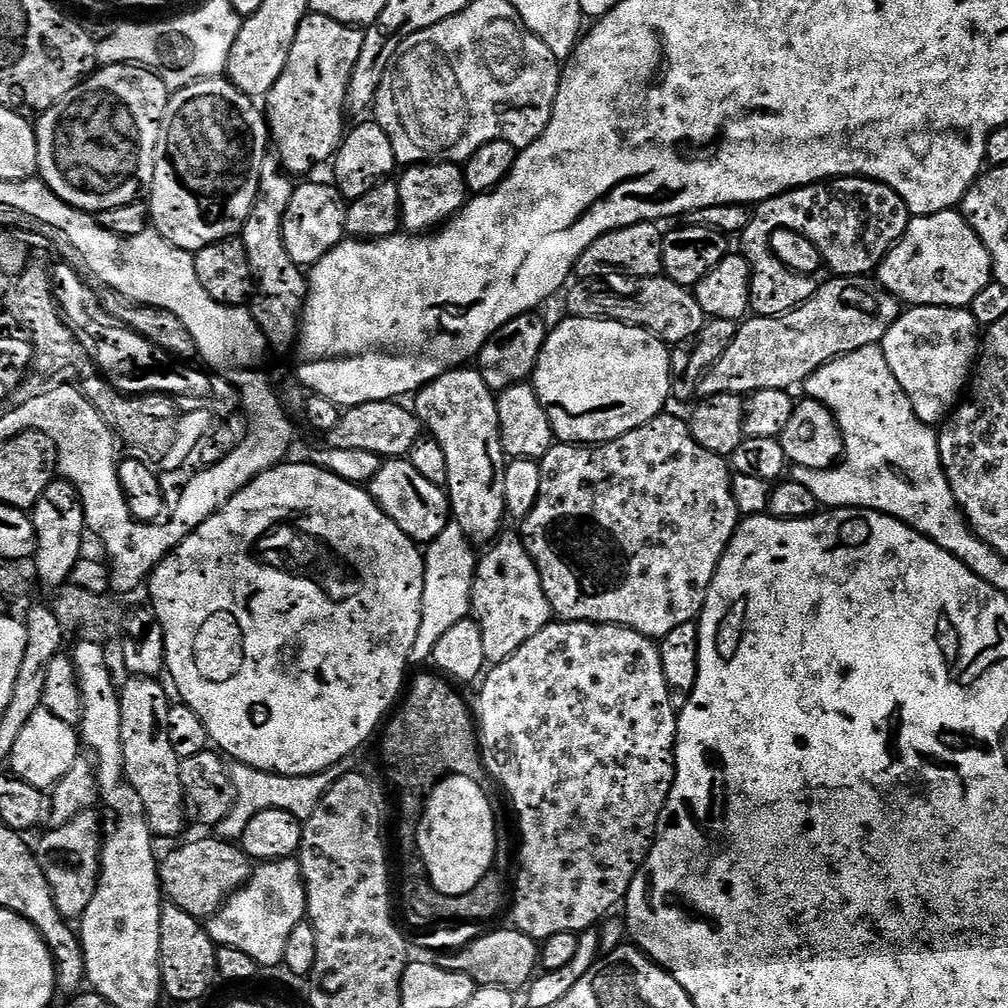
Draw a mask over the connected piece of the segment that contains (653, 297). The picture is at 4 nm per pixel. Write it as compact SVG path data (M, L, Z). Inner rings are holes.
M662 274L651 280L635 280L633 276L613 276L611 284L612 288L600 292L602 284L599 280L580 280L573 283L567 289L567 315L632 324L636 328L644 328L654 333L669 346L687 345L704 329L706 317L702 306L698 306L695 291L683 288L669 276Z

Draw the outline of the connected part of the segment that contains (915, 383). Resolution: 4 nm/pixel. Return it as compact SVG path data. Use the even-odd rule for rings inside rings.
M912 306L901 311L894 326L890 326L890 330L884 335L882 347L894 378L898 378L898 386L902 386L906 398L910 398L914 414L918 414L923 424L940 426L952 415L969 387L970 377L982 347L982 328L968 308Z

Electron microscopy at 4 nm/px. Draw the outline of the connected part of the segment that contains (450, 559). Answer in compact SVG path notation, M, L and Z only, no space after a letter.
M449 522L446 530L442 530L442 534L438 534L438 538L434 538L434 542L427 545L424 552L424 593L422 594L422 626L418 626L418 638L414 642L414 650L412 651L411 663L428 664L432 658L434 646L438 646L438 638L442 638L442 634L446 634L446 630L450 630L450 626L454 626L458 622L469 619L472 611L472 583L476 577L476 561L477 553L474 551L474 545L469 540L468 535L462 530L462 526L455 522Z

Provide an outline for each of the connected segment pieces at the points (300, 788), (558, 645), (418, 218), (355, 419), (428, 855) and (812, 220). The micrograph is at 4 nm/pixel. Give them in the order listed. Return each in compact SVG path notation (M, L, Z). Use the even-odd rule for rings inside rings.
M233 763L230 771L236 791L236 804L218 825L219 835L229 842L239 841L242 830L246 830L246 826L250 823L250 818L254 818L254 814L267 808L281 808L294 814L300 821L306 821L310 818L310 814L314 814L318 802L322 802L324 795L332 789L334 781L345 776L349 770L349 765L342 763L313 776L279 776L273 772L251 768L249 764Z
M569 620L567 622L550 622L530 642L526 642L510 658L503 660L501 664L491 665L483 677L480 688L480 712L478 708L478 735L480 737L480 747L484 757L484 767L489 773L492 772L500 779L502 787L508 791L508 796L512 799L512 804L516 807L516 812L520 815L520 836L524 841L520 844L520 873L514 876L514 896L516 892L516 901L512 904L511 923L522 934L526 934L532 940L543 942L554 934L566 934L567 932L582 933L597 927L596 923L611 910L615 904L623 905L625 903L628 891L632 885L632 880L636 877L636 872L644 859L648 857L648 849L652 847L652 841L656 838L656 824L660 821L660 815L664 809L664 803L668 801L668 795L672 789L672 783L676 777L676 718L677 709L672 707L672 695L666 682L666 674L662 670L662 658L657 641L651 636L643 636L634 631L633 628L623 628L620 624L590 624L587 620Z
M414 164L403 169L404 177L399 177L400 186L400 219L402 228L408 234L428 234L448 223L456 216L470 199L470 193L466 186L464 169L458 164Z
M371 400L347 409L338 426L326 434L329 448L338 450L370 450L382 458L404 458L408 451L420 440L422 425L411 407L403 408L403 403L395 400Z
M448 776L427 793L428 805L424 817L419 817L416 829L416 847L421 856L422 867L432 885L447 896L466 896L482 882L482 878L493 871L492 859L496 856L496 816L492 804L483 792L481 781L465 776Z
M842 176L819 184L792 188L788 192L783 192L755 205L749 224L738 236L739 251L746 258L752 275L750 282L751 311L757 316L781 316L805 304L810 295L809 277L791 272L774 254L772 249L774 230L785 228L801 232L803 236L809 236L814 246L818 246L823 263L830 270L829 273L837 276L866 276L879 269L880 263L888 257L888 251L904 236L909 219L910 213L906 202L902 202L902 198L894 194L890 186L880 184L877 180L866 180L863 176Z

